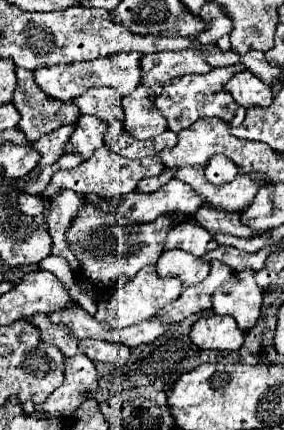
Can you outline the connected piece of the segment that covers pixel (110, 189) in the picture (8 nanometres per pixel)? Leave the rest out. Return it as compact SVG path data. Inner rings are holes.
M106 145L102 149L98 149L90 159L86 159L82 165L78 165L76 169L70 171L56 171L52 175L50 185L44 189L44 193L56 193L56 189L72 189L78 195L84 193L96 193L100 197L116 197L116 195L124 195L136 189L138 181L144 177L152 177L164 171L164 165L160 161L158 155L152 157L144 157L144 159L128 159L128 157L118 157L118 153L114 153L112 149L108 149Z

